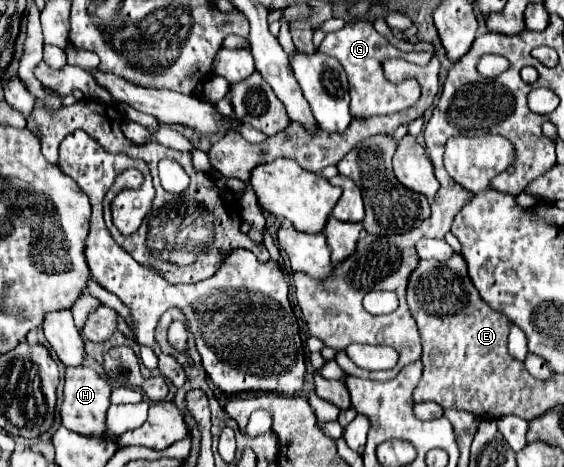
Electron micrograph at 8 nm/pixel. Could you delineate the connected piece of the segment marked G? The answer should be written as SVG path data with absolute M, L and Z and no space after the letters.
M353 21L347 23L337 33L327 33L323 39L321 53L327 53L331 57L337 57L339 63L345 67L349 85L351 85L351 115L353 117L371 117L371 115L389 115L403 111L419 99L419 83L415 79L405 79L401 83L391 83L383 75L383 61L399 57L415 65L427 65L427 61L433 57L431 53L405 53L393 47L385 37L375 35L375 29L369 21Z

